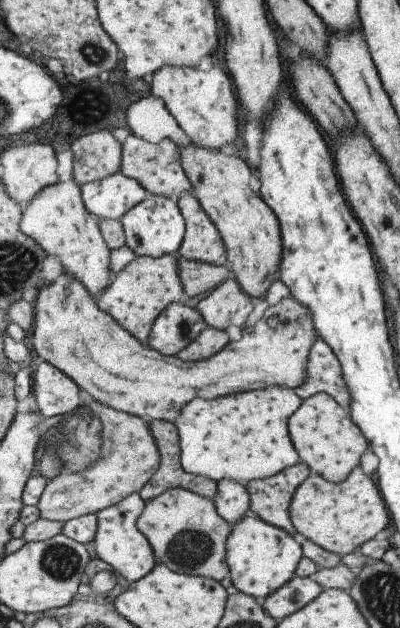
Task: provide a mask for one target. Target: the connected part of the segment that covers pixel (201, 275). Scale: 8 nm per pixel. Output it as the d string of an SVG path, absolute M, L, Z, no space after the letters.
M179 257L178 275L186 298L193 298L205 290L211 290L232 276L224 265L212 265Z

